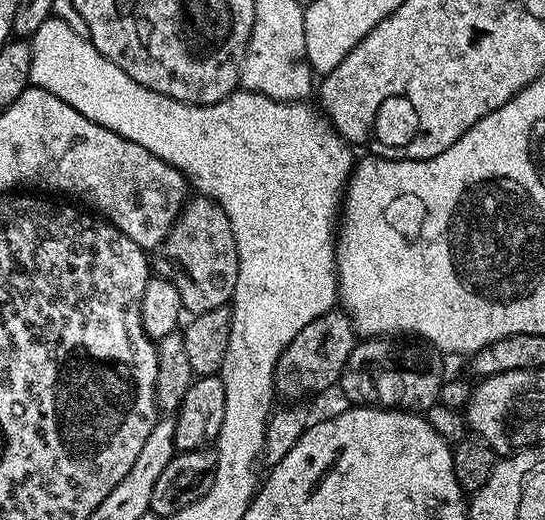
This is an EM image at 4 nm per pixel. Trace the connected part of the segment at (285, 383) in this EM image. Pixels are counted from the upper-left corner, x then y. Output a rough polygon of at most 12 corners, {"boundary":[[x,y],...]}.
{"boundary":[[342,309],[309,320],[281,352],[283,400],[338,383],[357,331]]}

